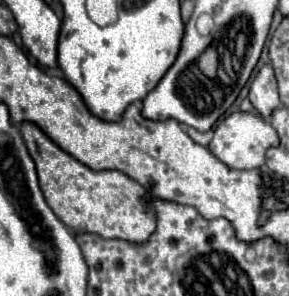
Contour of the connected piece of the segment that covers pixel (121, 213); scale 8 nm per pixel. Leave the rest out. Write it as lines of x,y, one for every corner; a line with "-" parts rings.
22,122
20,132
26,148
36,164
40,188
52,212
74,232
92,232
102,238
122,238
142,244
156,228
154,212
144,204
148,192
124,172
118,170
92,170
78,162
74,156
54,144
36,124

